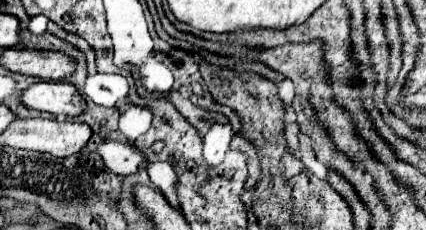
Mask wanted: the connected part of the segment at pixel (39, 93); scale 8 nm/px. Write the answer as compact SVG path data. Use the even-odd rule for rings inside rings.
M38 81L30 85L26 91L22 91L20 103L34 111L48 111L66 117L76 117L86 109L86 101L74 85L54 81Z

